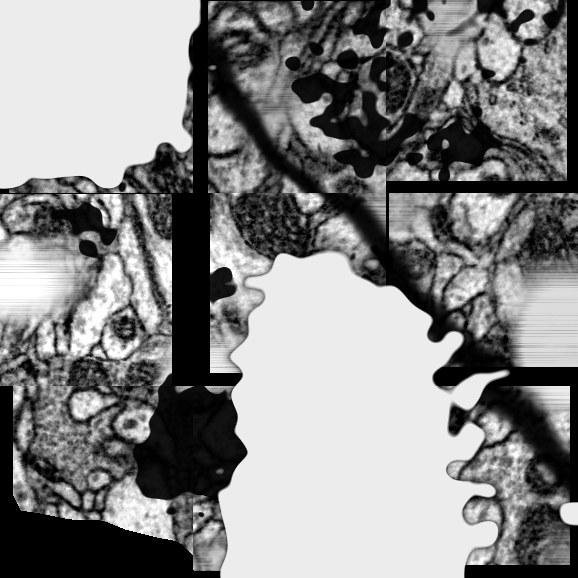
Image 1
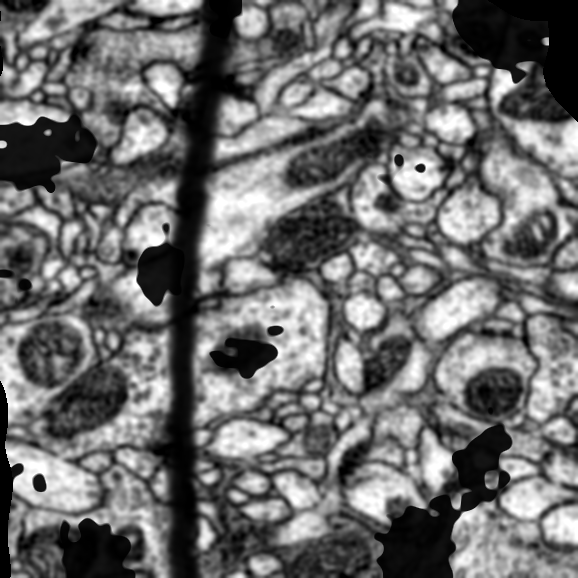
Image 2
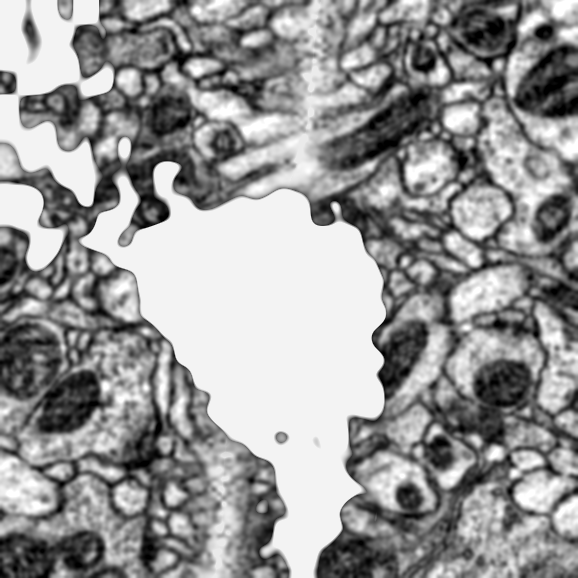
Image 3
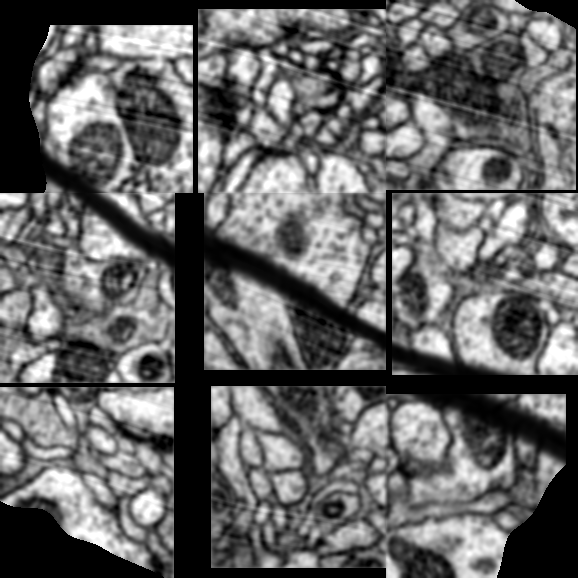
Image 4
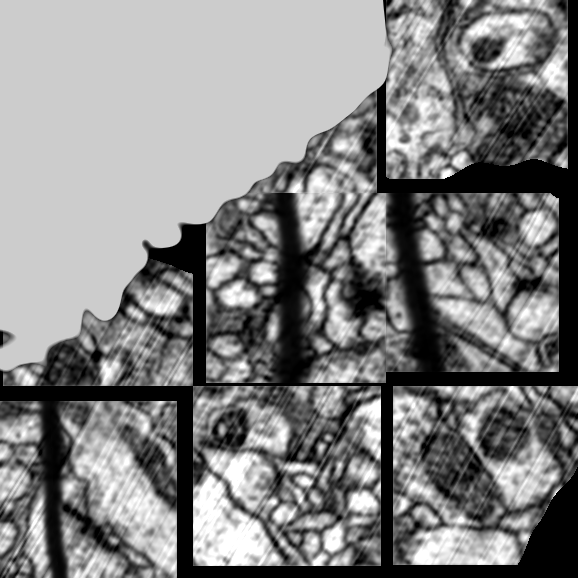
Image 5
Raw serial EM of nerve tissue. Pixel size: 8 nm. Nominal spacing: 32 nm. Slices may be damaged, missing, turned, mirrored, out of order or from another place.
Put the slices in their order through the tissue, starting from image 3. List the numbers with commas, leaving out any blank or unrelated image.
3, 1, 2, 4, 5

